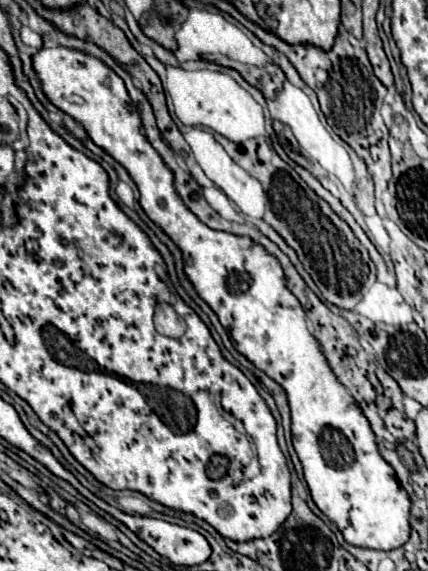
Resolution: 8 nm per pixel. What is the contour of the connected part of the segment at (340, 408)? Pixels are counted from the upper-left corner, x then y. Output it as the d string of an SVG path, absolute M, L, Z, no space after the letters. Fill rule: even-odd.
M62 46L40 48L32 56L32 68L40 80L46 98L56 108L72 116L78 124L82 124L90 140L128 170L130 178L138 186L138 202L142 210L180 248L188 280L192 282L198 296L216 312L220 324L230 332L236 350L286 390L292 416L292 444L302 462L304 478L314 504L338 526L348 544L372 550L392 550L402 546L408 540L410 530L410 498L406 490L402 490L402 486L396 482L392 466L388 466L388 462L384 462L384 458L376 450L374 434L360 406L356 406L352 394L348 394L348 390L344 390L344 386L336 382L332 370L328 370L328 362L324 362L324 354L320 354L320 344L308 332L306 314L300 302L296 302L296 296L290 294L290 290L284 286L284 272L280 270L276 258L272 258L262 246L252 244L250 238L208 228L184 206L184 202L180 202L180 196L172 186L172 172L168 170L168 166L164 166L164 162L160 162L160 154L152 150L150 142L140 130L140 116L138 110L132 106L128 92L124 90L124 82L98 58Z

